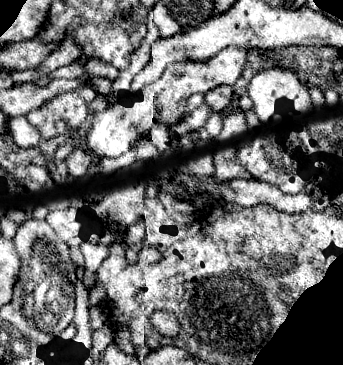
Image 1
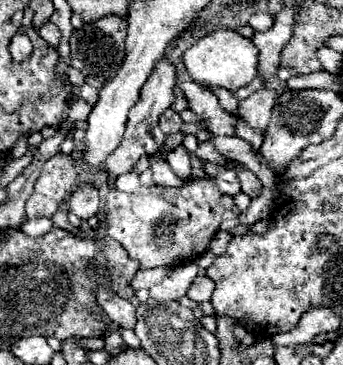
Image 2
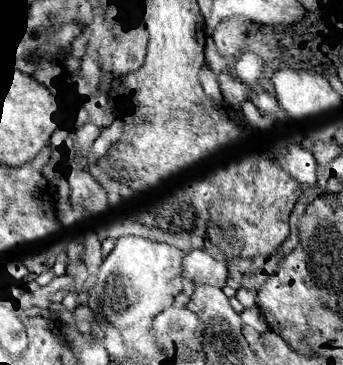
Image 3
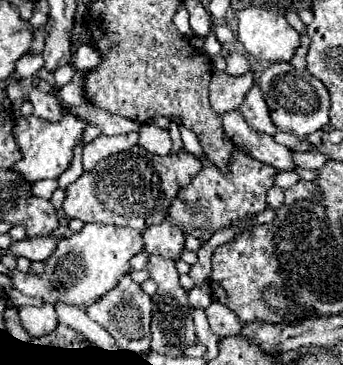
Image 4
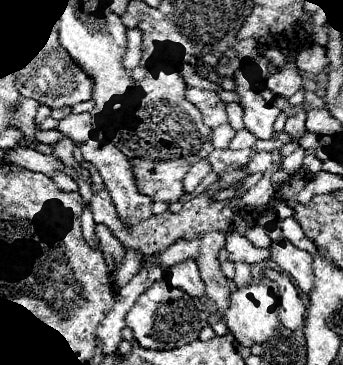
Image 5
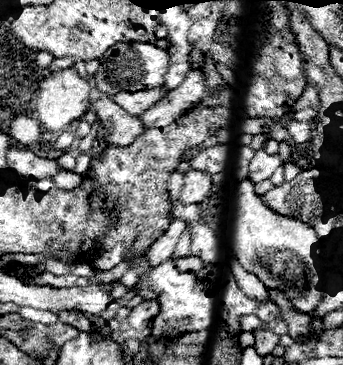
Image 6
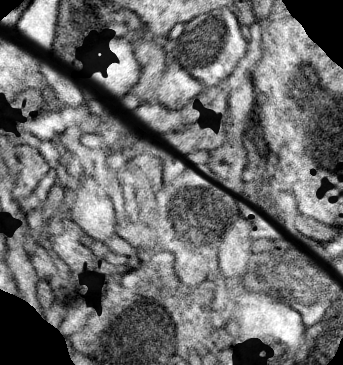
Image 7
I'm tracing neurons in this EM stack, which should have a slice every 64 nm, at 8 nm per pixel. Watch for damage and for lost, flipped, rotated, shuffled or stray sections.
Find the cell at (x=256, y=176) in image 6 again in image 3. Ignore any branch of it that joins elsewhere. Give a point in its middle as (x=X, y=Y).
(x=230, y=356)

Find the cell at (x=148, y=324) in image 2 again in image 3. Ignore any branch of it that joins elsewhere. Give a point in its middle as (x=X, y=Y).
(x=175, y=330)

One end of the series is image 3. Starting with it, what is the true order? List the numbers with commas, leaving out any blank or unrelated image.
3, 4, 6, 5, 7, 1, 2

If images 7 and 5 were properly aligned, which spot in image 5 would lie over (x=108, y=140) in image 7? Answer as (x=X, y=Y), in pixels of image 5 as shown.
(x=264, y=180)

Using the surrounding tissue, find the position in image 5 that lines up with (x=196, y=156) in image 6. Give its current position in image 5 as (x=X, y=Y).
(x=176, y=195)

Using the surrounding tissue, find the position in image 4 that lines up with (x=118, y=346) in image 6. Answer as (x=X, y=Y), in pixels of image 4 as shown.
(x=4, y=69)

